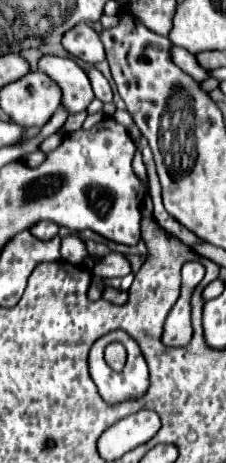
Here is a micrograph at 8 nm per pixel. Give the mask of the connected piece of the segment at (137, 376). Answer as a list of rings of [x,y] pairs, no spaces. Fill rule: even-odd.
[[[113,331],[113,333],[101,337],[93,345],[93,351],[89,353],[89,371],[91,371],[91,377],[93,377],[95,385],[99,387],[99,394],[109,403],[121,403],[121,401],[127,401],[127,399],[139,399],[149,389],[149,369],[147,369],[145,357],[141,355],[141,349],[137,347],[137,343],[133,339],[129,339],[129,335],[125,335],[125,331]],[[113,341],[119,341],[119,343],[123,343],[127,347],[127,365],[125,365],[125,369],[121,373],[115,373],[103,359],[105,347],[109,343],[113,343]]]

